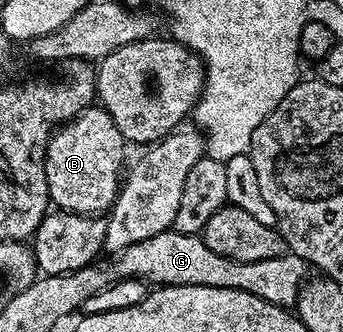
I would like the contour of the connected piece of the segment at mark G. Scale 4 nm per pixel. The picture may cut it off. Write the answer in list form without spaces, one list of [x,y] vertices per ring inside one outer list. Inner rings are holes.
[[[166,229],[158,236],[150,236],[150,240],[142,240],[138,244],[130,244],[130,248],[120,250],[111,255],[108,270],[113,279],[139,278],[141,282],[161,286],[209,286],[210,288],[234,288],[242,292],[250,292],[262,300],[275,306],[295,307],[296,298],[300,295],[300,287],[309,277],[310,270],[303,258],[297,254],[286,252],[282,256],[274,256],[270,260],[254,260],[253,262],[235,262],[226,256],[218,256],[218,252],[210,252],[206,248],[203,237],[195,234],[179,234],[174,229]]]

